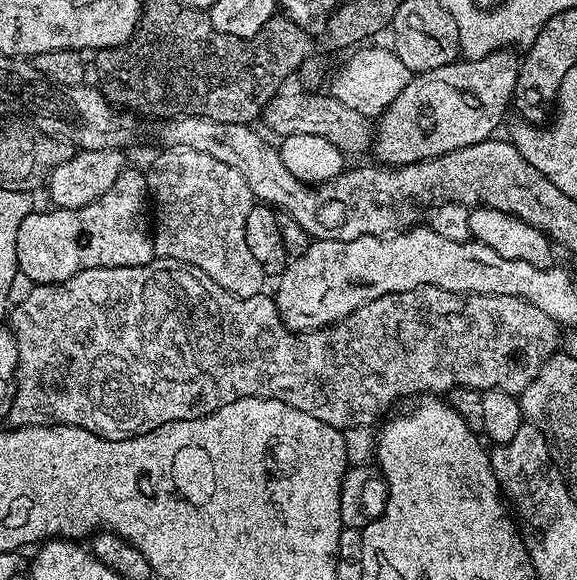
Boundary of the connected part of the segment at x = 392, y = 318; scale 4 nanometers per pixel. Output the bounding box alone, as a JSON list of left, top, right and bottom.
[30,258,558,440]

